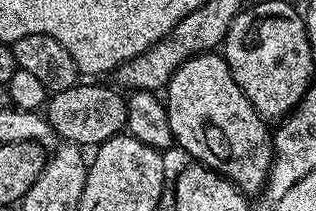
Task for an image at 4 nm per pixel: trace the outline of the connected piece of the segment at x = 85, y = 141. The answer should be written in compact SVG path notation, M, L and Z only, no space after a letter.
M80 81L76 86L57 91L49 98L46 104L46 118L52 127L53 136L60 138L61 135L65 144L92 149L125 130L125 96L115 86L103 87L100 83L103 82Z

